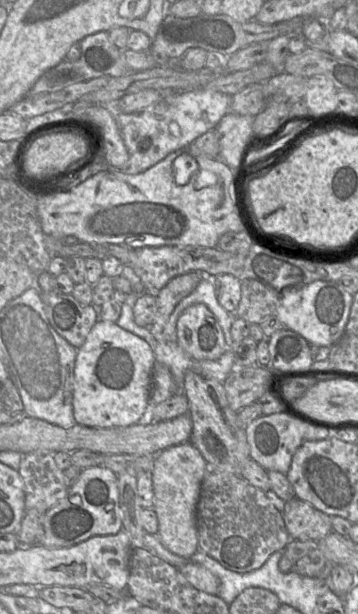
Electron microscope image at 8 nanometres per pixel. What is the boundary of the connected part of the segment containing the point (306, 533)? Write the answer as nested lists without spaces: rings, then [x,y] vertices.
[[[297,498],[285,502],[282,516],[291,540],[319,541],[333,531],[330,516]]]

